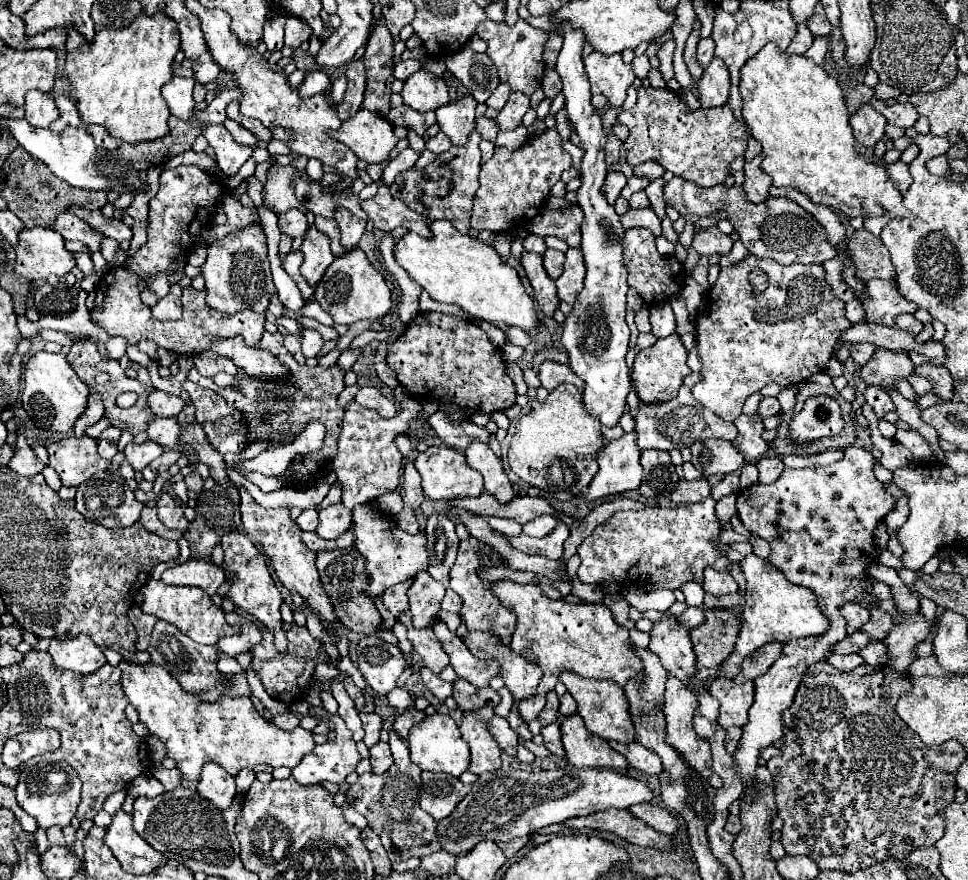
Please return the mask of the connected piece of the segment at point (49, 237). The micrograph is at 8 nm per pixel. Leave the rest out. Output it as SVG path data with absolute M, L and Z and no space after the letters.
M45 227L23 229L15 247L15 271L25 279L47 279L49 275L65 275L75 267L73 255L63 247L63 237Z

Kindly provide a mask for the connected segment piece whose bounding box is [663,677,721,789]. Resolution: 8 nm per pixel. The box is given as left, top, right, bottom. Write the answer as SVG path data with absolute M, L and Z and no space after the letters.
M675 677L667 679L665 705L663 705L663 713L665 713L665 743L669 747L673 747L683 757L683 761L689 767L693 767L697 773L701 773L709 785L719 789L721 787L721 777L711 769L711 749L709 749L709 743L699 739L695 729L693 729L693 715L695 715L697 705L699 705L697 703L697 695L691 689L681 685L681 681L677 681Z

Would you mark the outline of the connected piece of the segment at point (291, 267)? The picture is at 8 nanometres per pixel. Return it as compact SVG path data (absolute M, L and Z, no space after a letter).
M295 249L295 251L289 251L287 253L287 257L283 259L283 269L287 271L287 275L297 283L297 287L301 289L301 295L303 295L303 299L311 299L311 295L313 295L313 289L309 289L309 285L305 283L305 279L301 277L301 273L299 273L299 267L301 267L301 263L303 263L303 253L301 253L301 249Z

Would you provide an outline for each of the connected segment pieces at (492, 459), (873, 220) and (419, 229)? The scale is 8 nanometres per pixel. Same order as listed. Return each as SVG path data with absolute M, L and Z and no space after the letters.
M473 441L467 451L465 451L467 463L469 467L473 467L475 471L479 471L485 479L485 493L493 495L499 503L509 503L515 493L511 489L511 483L503 471L501 461L495 457L495 453L491 451L491 447L483 445L481 441Z
M867 217L867 219L865 219L865 229L871 231L873 235L879 235L889 221L891 221L889 217Z
M381 183L373 199L361 201L361 207L367 211L369 219L373 221L375 229L379 231L393 231L395 227L405 227L407 231L413 231L419 237L431 237L429 221L423 215L407 209L403 201L393 199L389 195L387 183Z

